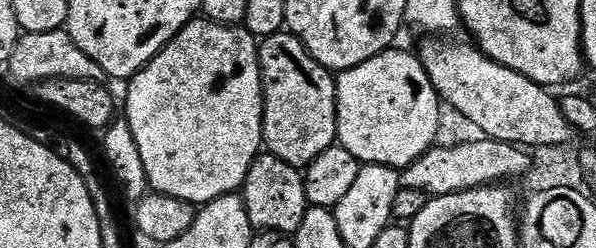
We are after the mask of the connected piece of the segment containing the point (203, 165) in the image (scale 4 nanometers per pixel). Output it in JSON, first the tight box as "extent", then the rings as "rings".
{"extent":[123,19,265,207],"rings":[[[194,19],[165,46],[161,52],[153,56],[153,60],[134,75],[128,82],[129,94],[123,97],[123,117],[131,127],[131,135],[135,135],[135,143],[139,143],[139,155],[143,155],[143,167],[147,171],[149,189],[154,193],[162,193],[175,199],[190,201],[194,207],[206,205],[208,201],[219,199],[225,193],[238,192],[245,184],[245,176],[251,163],[262,152],[263,123],[265,122],[265,95],[261,92],[261,55],[258,38],[244,27],[216,25],[213,21]]]}

